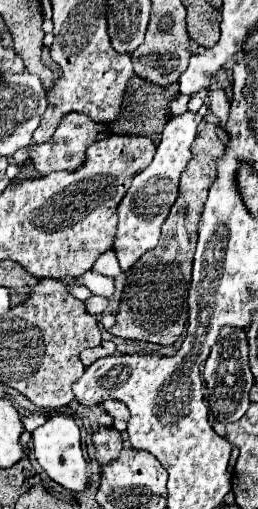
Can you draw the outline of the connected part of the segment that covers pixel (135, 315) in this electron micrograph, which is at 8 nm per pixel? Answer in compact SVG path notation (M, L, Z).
M206 122L206 128L198 132L194 144L190 146L190 152L192 152L192 160L180 176L178 200L170 208L166 222L162 224L160 244L154 250L140 256L140 260L130 268L126 276L120 308L116 314L116 324L114 328L108 330L118 338L144 340L144 342L168 346L174 344L186 328L186 320L188 320L186 300L188 300L188 288L192 276L194 248L198 238L198 222L204 202L208 198L210 182L216 176L218 156L224 154L224 144L218 140L216 126L212 122Z

